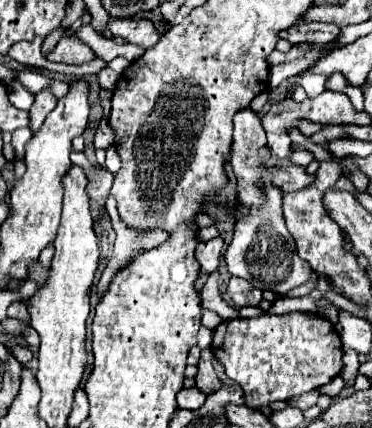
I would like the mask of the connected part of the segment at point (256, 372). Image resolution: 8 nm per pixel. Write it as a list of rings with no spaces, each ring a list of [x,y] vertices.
[[[316,313],[222,321],[214,331],[212,353],[224,365],[228,379],[242,387],[246,405],[252,409],[320,389],[342,371],[340,335],[328,319]]]

